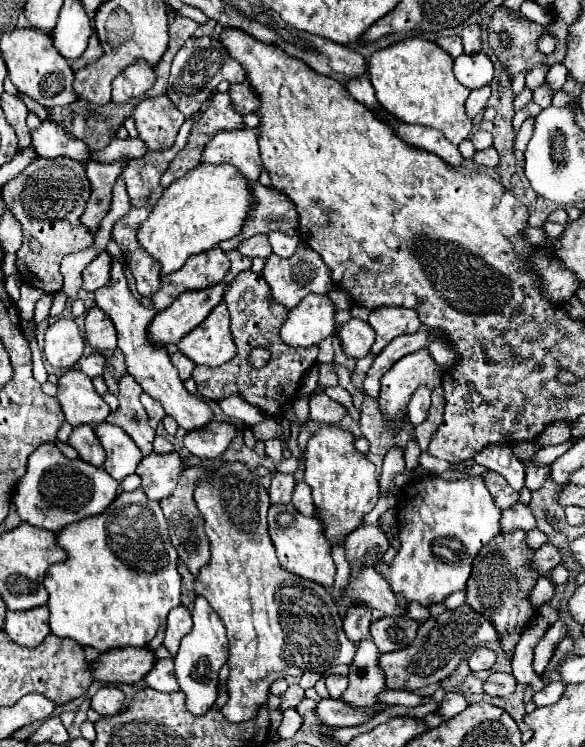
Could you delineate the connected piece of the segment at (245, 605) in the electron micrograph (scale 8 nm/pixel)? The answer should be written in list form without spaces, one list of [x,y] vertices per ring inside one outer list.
[[[228,463],[214,471],[214,477],[200,483],[194,493],[196,505],[204,517],[206,535],[210,539],[212,559],[200,569],[196,579],[196,593],[206,597],[212,609],[220,615],[228,631],[228,703],[222,707],[224,717],[230,723],[240,723],[252,719],[256,709],[266,703],[268,687],[282,677],[300,677],[306,671],[326,671],[340,663],[350,665],[356,653],[356,645],[348,641],[342,629],[342,617],[330,591],[312,583],[310,579],[300,579],[290,571],[280,567],[274,551],[274,543],[268,535],[266,513],[270,507],[270,497],[260,485],[258,477],[244,463]]]

